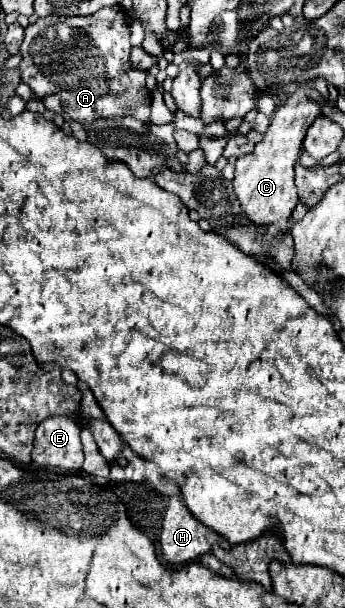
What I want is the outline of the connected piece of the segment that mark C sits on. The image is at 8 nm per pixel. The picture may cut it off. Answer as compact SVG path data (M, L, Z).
M294 91L286 95L286 101L276 109L264 139L254 145L250 155L236 159L234 191L242 203L242 211L250 221L258 225L278 223L288 229L288 217L298 203L298 191L294 185L294 165L302 153L302 139L310 123L320 115L322 103L308 99L306 91Z

